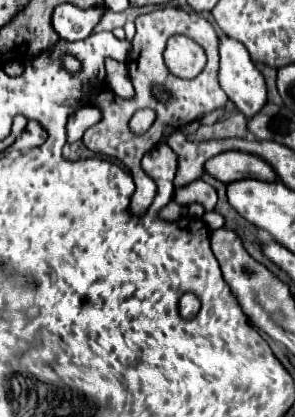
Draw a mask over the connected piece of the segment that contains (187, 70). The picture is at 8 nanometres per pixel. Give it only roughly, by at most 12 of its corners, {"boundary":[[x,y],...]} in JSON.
{"boundary":[[179,35],[167,41],[165,65],[177,77],[193,79],[203,69],[189,57]]}

